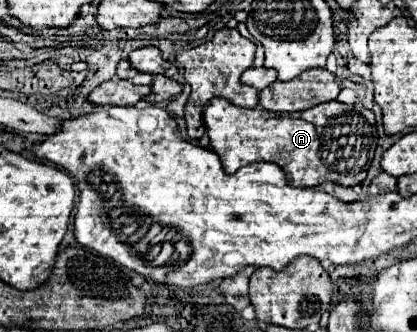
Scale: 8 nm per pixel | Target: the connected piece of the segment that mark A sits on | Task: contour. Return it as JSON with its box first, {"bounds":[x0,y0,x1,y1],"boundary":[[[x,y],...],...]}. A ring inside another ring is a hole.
{"bounds":[204,98,378,188],"boundary":[[[214,98],[204,110],[204,122],[206,122],[206,134],[210,138],[210,146],[218,154],[226,174],[234,174],[238,168],[248,166],[252,162],[274,162],[284,170],[288,182],[296,188],[314,188],[322,182],[334,182],[340,186],[362,184],[372,164],[376,142],[378,142],[376,120],[372,110],[366,110],[362,104],[340,104],[336,100],[324,102],[324,106],[314,106],[304,112],[296,112],[294,118],[294,116],[268,112],[262,108],[252,108],[252,110],[238,108],[224,98]]]}

